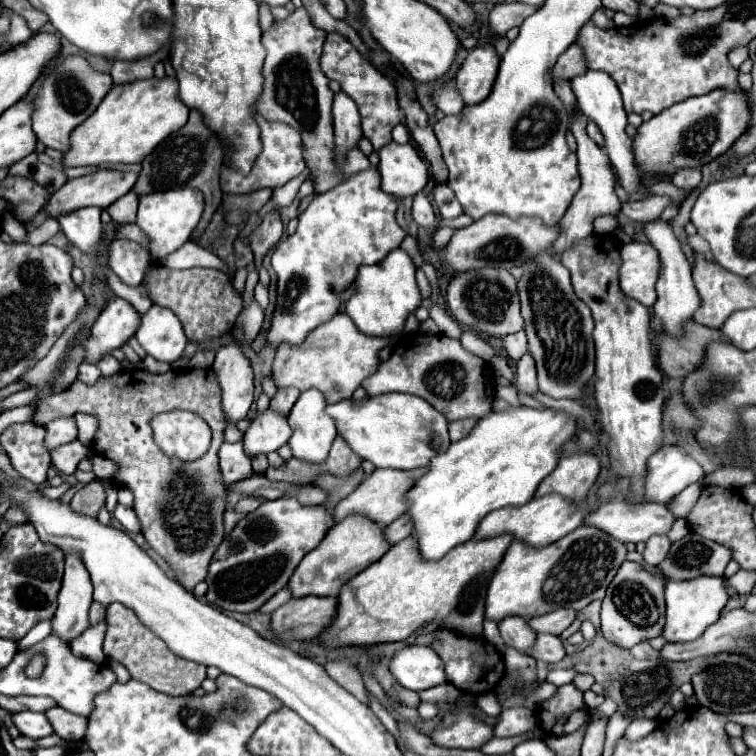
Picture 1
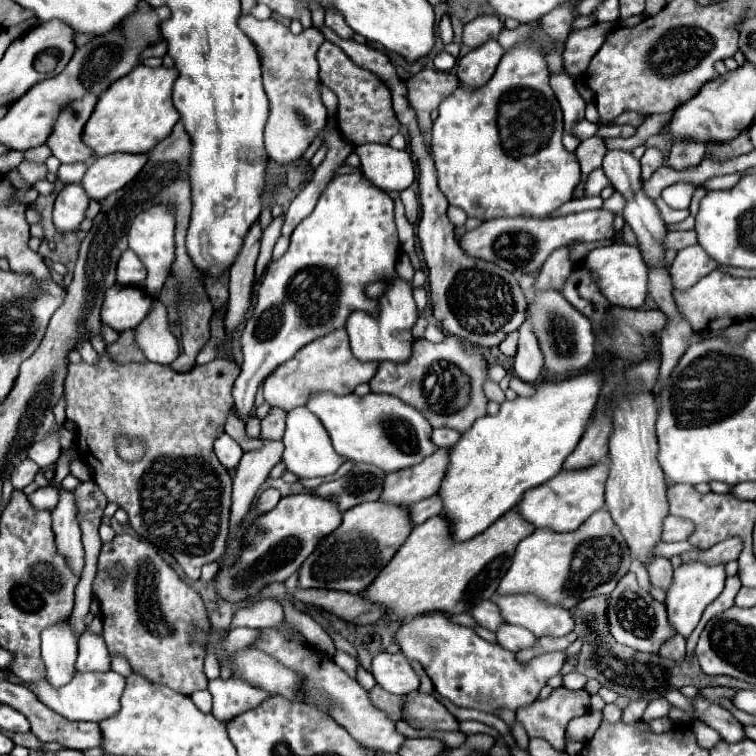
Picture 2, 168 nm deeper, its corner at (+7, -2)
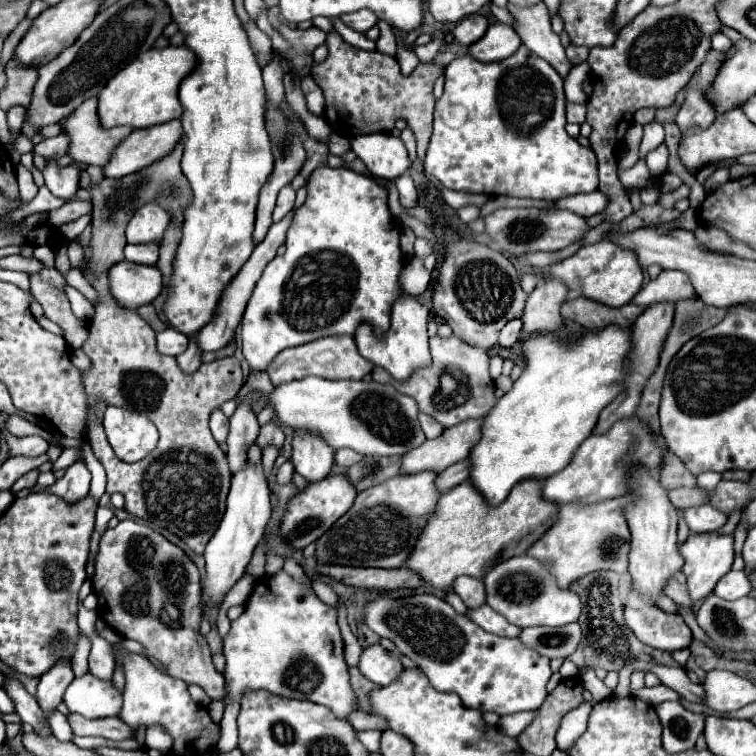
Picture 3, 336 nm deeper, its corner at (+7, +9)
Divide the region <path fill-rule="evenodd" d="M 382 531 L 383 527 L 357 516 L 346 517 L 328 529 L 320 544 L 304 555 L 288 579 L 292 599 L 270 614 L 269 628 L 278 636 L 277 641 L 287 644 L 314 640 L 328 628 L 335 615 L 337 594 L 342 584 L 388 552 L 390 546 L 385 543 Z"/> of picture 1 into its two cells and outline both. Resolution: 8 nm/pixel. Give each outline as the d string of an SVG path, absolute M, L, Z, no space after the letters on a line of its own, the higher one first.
M346 517L344 521L333 524L320 544L304 555L292 577L288 579L287 586L292 598L337 597L344 582L380 560L388 552L390 546L385 543L382 531L383 527L367 521L364 517Z
M337 597L292 598L270 614L269 628L281 643L314 640L330 625L336 603Z

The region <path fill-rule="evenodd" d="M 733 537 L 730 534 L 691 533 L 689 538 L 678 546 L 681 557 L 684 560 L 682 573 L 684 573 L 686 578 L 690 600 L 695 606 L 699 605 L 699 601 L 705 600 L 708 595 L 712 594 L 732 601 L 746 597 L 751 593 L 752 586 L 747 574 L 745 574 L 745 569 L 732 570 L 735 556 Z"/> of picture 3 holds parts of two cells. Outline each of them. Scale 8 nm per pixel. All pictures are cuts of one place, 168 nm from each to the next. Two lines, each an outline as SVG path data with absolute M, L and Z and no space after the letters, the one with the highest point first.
M691 533L689 538L678 546L679 552L684 564L682 573L686 578L687 590L691 602L695 606L699 605L699 601L705 600L708 595L712 595L717 586L718 581L724 577L726 573L732 571L732 563L734 563L734 547L733 535L727 534L694 534Z
M745 569L732 570L718 581L713 594L722 599L732 601L748 596L751 593L751 589L752 586L747 574L745 574Z

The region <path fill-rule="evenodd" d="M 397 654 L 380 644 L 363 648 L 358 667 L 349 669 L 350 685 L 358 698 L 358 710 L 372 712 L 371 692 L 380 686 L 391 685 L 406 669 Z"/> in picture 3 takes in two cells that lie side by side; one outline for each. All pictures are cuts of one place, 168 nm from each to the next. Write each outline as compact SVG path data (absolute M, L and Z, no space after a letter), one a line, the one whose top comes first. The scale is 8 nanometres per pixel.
M380 644L370 645L363 648L358 669L362 676L367 677L377 686L391 685L406 669L397 654L388 651Z
M350 667L349 669L350 685L353 687L354 693L358 698L358 710L372 712L372 704L370 704L370 694L372 691L380 689L380 686L374 684L373 681L362 676L358 667Z

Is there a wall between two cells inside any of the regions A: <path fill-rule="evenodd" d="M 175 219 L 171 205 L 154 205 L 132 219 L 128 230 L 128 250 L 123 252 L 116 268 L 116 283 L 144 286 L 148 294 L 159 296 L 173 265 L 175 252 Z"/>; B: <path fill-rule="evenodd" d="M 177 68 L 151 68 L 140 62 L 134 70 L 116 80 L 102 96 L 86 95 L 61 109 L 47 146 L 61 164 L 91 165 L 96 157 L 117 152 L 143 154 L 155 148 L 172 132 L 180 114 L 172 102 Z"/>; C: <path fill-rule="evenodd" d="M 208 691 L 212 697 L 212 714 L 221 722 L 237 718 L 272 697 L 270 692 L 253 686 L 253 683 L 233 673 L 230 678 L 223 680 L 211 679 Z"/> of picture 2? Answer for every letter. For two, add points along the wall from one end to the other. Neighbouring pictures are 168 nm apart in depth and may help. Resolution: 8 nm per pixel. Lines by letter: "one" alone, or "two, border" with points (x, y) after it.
A: two, border (128, 249), (136, 255), (145, 267), (147, 273), (143, 285)
B: two, border (98, 97), (81, 135), (83, 141), (96, 156)
C: one

